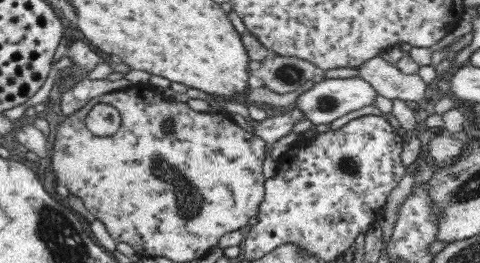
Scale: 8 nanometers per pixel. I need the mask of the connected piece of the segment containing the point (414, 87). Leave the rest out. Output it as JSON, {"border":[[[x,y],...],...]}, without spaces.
{"border":[[[381,57],[371,58],[356,67],[359,76],[371,83],[379,95],[392,101],[421,100],[427,84],[418,74],[405,74]]]}

